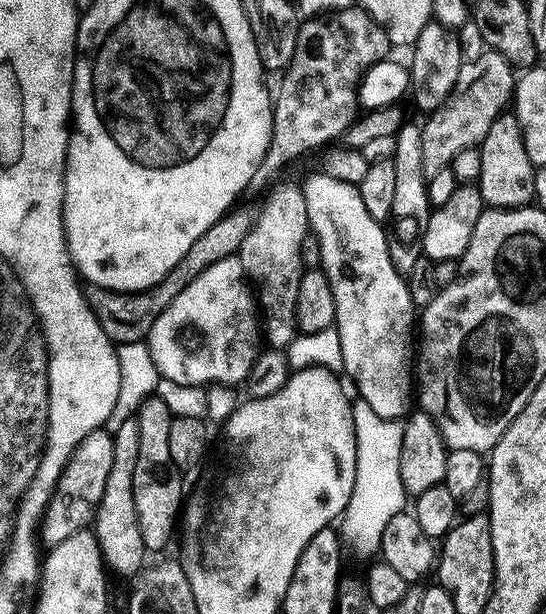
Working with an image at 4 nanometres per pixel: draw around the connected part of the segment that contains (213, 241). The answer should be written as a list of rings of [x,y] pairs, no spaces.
[[[233,206],[221,219],[214,221],[214,225],[210,225],[210,229],[206,229],[206,233],[202,233],[202,237],[198,237],[198,241],[194,241],[190,249],[186,249],[186,257],[182,257],[182,261],[178,261],[178,265],[174,265],[174,269],[170,269],[170,273],[166,273],[166,277],[162,277],[158,285],[145,291],[115,292],[108,291],[105,287],[89,286],[87,288],[88,307],[94,313],[98,325],[102,325],[106,337],[111,339],[113,344],[139,343],[147,340],[156,318],[166,313],[174,297],[178,297],[178,293],[182,293],[182,289],[186,289],[186,285],[190,285],[190,281],[194,281],[194,277],[198,277],[202,269],[214,265],[214,261],[222,261],[239,252],[242,241],[254,222],[254,211],[240,206]]]

